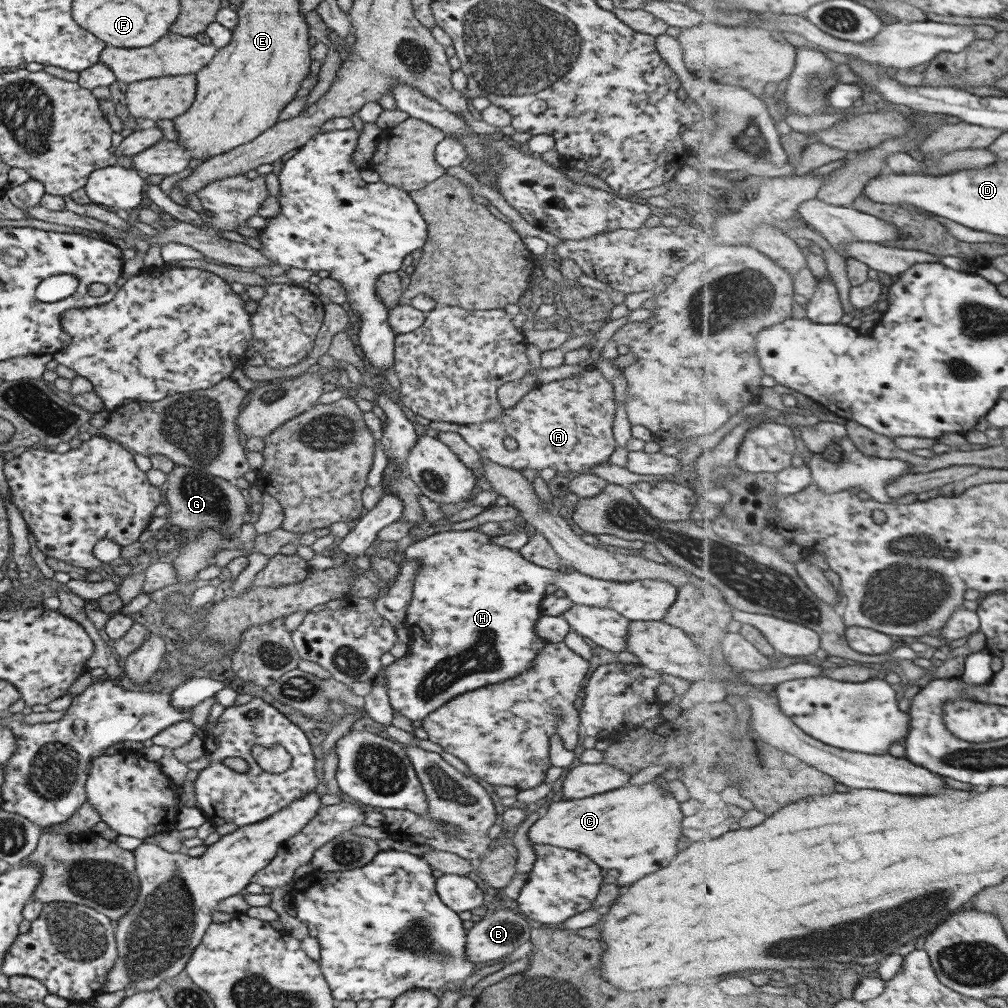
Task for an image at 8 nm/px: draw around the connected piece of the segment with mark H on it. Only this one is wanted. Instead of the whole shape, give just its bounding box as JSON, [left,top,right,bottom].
[380,528,677,721]

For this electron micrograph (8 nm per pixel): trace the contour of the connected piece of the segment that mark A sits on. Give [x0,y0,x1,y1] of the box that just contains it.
[457,367,617,472]

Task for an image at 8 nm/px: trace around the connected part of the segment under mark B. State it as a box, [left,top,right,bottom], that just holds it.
[465,906,530,964]

